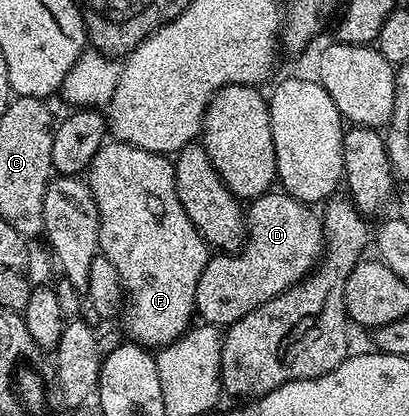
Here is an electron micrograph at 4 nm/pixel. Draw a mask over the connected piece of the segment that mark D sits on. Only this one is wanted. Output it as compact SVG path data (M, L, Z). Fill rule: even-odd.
M269 191L261 197L251 198L249 205L252 206L246 209L246 244L233 253L220 251L209 256L202 271L202 279L196 288L196 313L203 324L227 327L250 315L250 311L262 307L262 303L285 293L308 276L324 251L324 222L321 214L312 210L315 208L311 204L294 199L283 191Z

